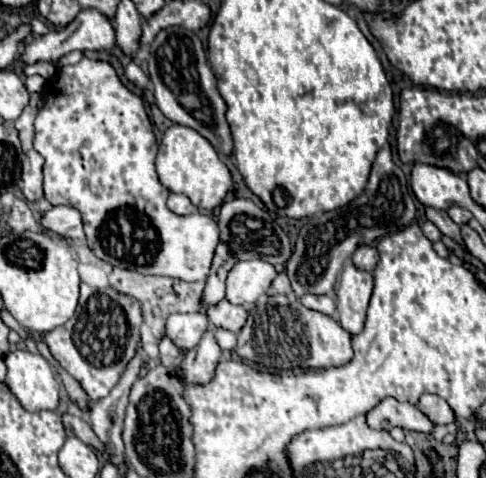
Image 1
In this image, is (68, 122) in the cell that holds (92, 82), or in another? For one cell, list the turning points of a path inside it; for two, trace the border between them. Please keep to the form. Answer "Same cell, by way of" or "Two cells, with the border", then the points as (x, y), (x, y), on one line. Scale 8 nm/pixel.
Same cell, by way of (97, 120), (72, 125)

